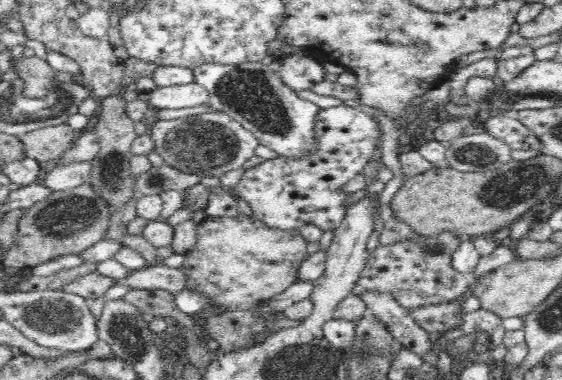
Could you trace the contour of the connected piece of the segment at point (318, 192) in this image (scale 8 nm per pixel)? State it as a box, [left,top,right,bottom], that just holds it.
[224,104,381,232]

